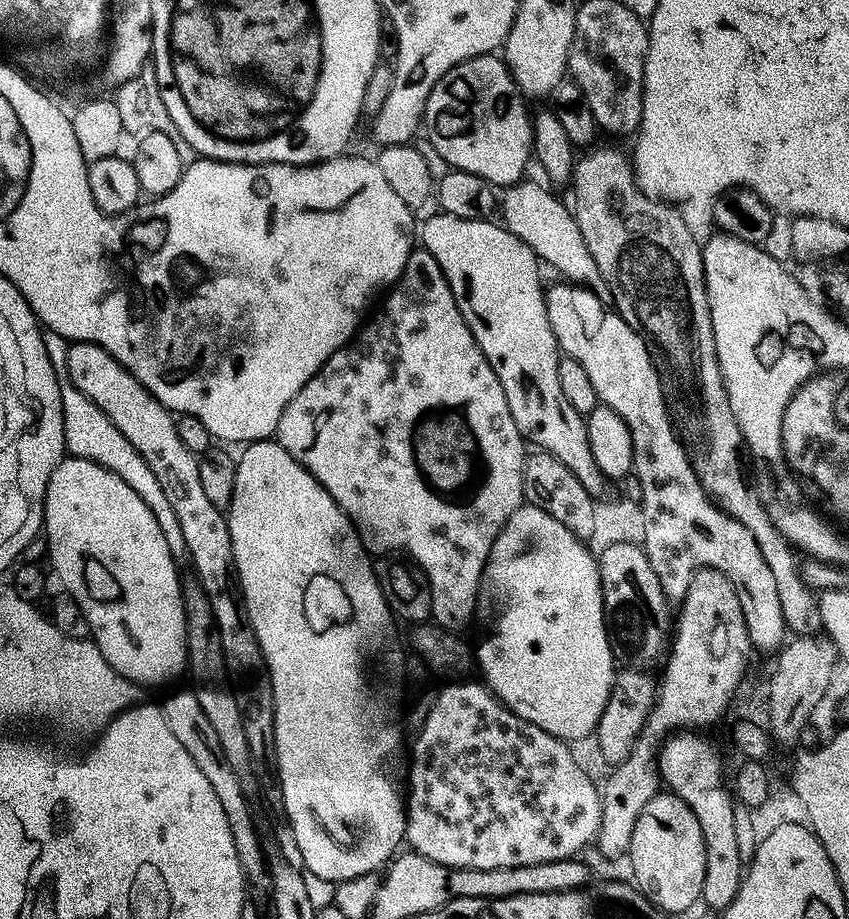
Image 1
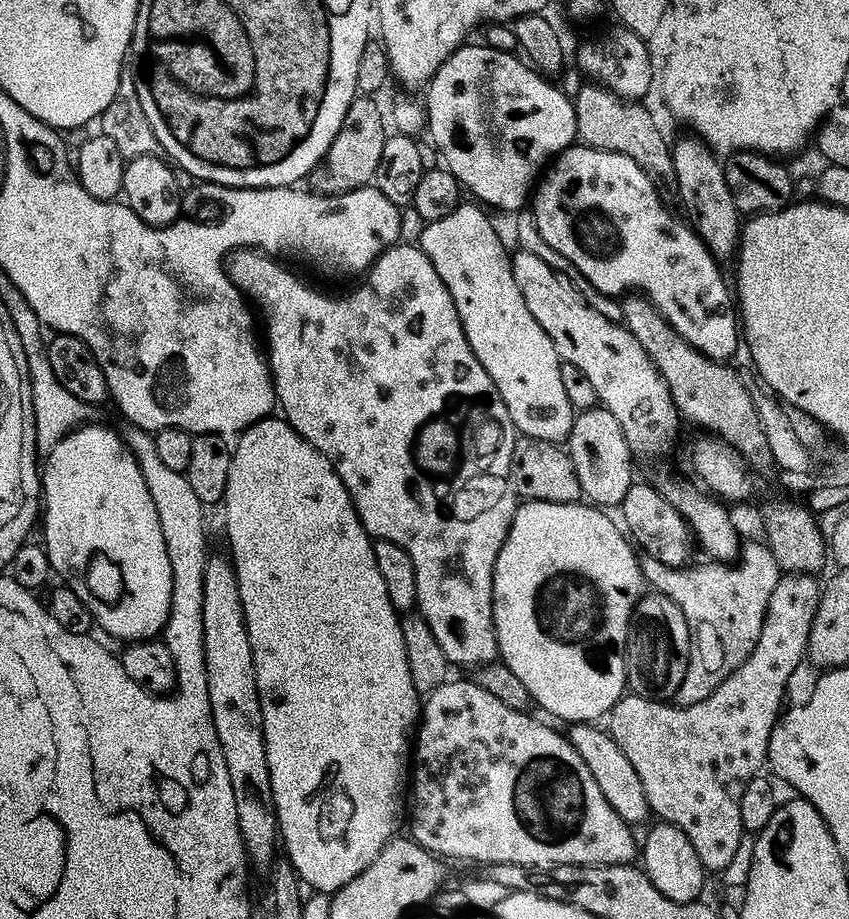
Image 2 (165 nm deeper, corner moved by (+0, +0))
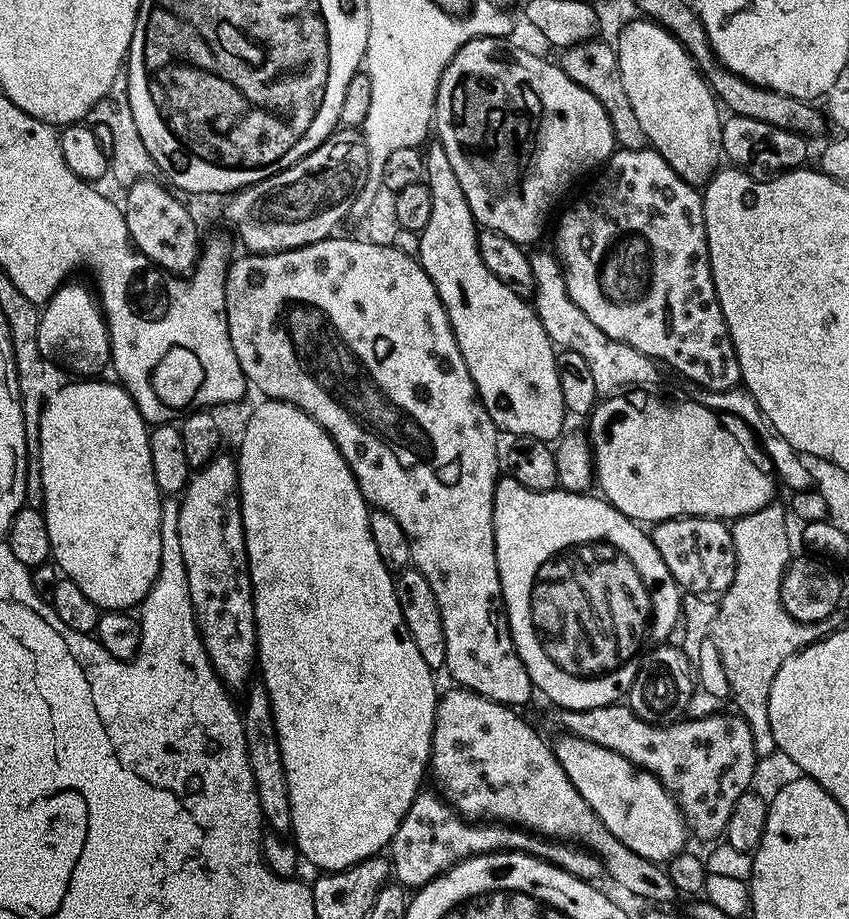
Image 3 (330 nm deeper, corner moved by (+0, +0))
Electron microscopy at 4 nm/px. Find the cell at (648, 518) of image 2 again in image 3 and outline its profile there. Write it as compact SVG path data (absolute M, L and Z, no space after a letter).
M679 516L673 520L657 520L651 525L650 535L658 554L662 554L662 562L676 583L688 594L723 594L734 582L736 555L734 554L734 538L731 527L723 520L711 520L705 516Z

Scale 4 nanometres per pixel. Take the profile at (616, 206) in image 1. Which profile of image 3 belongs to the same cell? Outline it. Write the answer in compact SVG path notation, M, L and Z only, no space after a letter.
M593 38L580 44L570 45L559 53L560 69L582 86L582 90L590 90L598 102L602 102L602 110L610 118L610 126L614 126L617 145L621 148L638 150L648 144L646 134L642 134L642 126L638 126L638 117L634 114L634 106L630 106L630 98L626 98L626 89L622 86L622 74L618 70L618 58L615 47L611 43Z

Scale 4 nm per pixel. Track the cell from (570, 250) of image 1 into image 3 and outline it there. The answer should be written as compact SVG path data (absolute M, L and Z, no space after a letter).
M551 251L532 252L532 279L536 288L534 307L540 317L546 334L552 339L557 349L569 348L574 354L582 354L594 373L594 386L601 397L617 395L625 390L643 390L653 394L659 393L664 384L664 376L659 372L657 361L651 360L646 354L634 350L634 346L626 346L598 330L582 310L570 298L566 290L564 273Z

